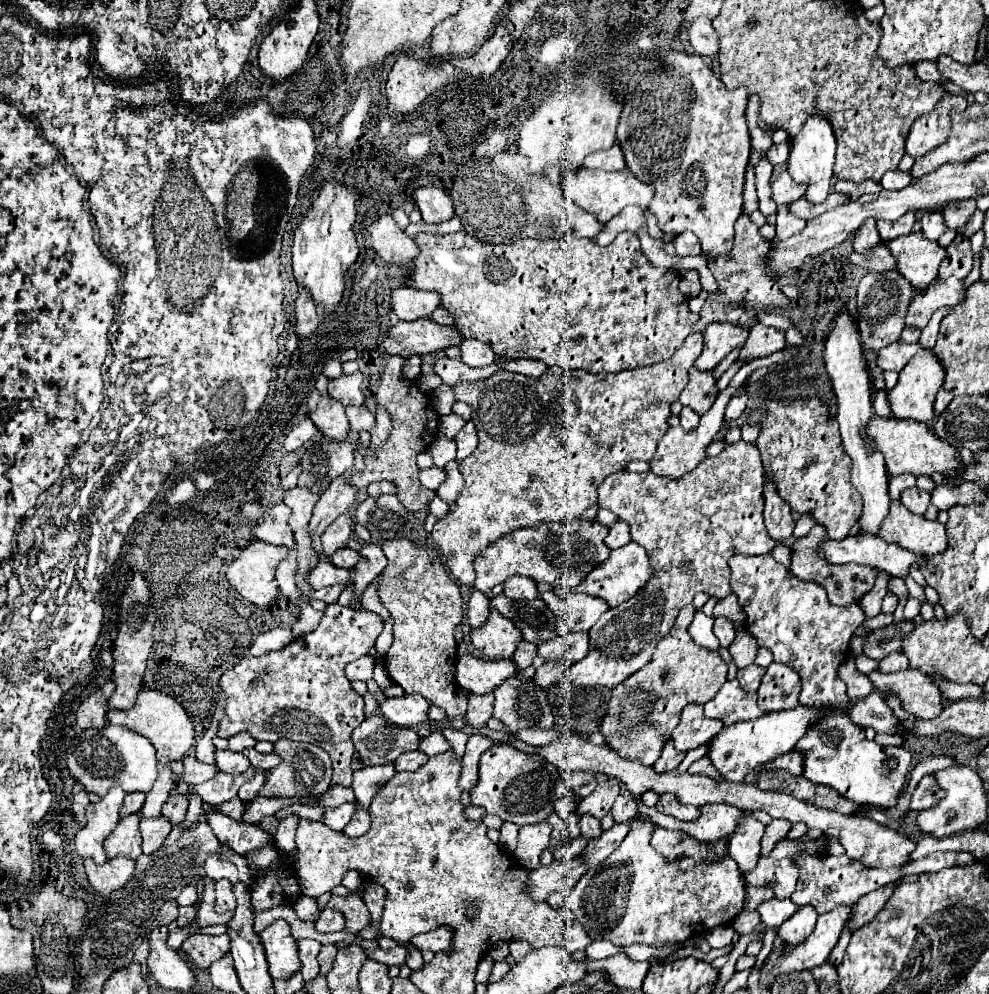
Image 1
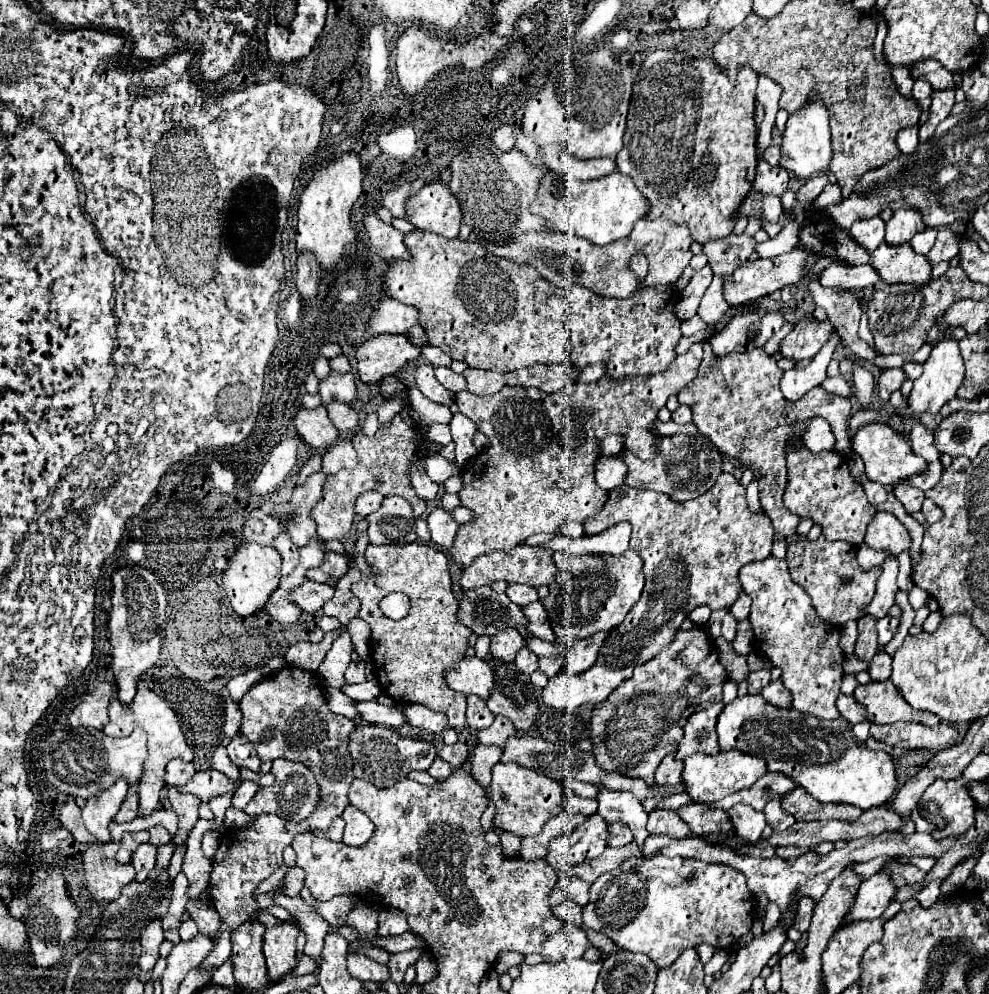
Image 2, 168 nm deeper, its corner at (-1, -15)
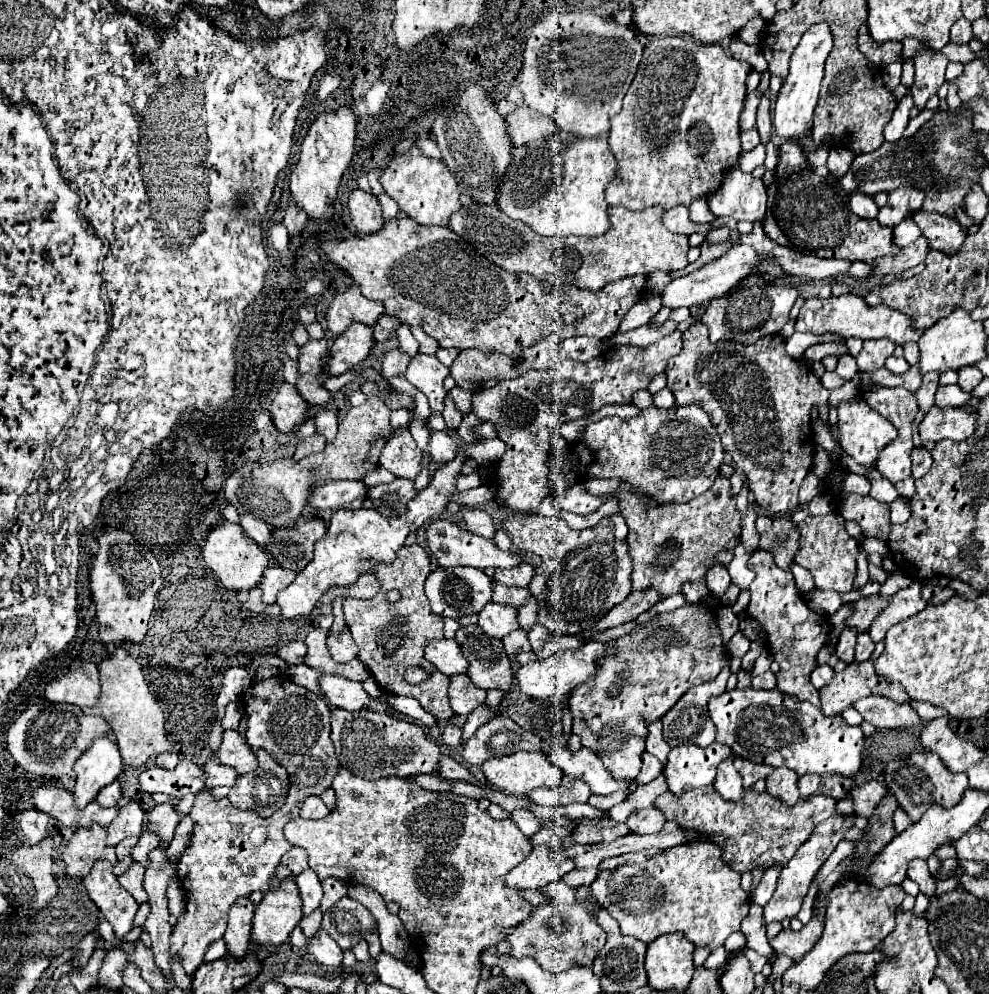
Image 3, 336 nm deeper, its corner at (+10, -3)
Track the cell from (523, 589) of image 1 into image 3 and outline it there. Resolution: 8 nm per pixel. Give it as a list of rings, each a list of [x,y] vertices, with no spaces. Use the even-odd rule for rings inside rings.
[[[520,563],[514,569],[496,569],[494,581],[506,587],[528,587],[532,577],[534,577],[534,567],[528,563]]]

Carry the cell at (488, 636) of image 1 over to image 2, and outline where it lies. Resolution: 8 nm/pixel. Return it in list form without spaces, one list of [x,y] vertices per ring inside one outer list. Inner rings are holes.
[[[505,627],[505,631],[497,631],[497,635],[491,637],[491,653],[493,657],[511,663],[517,655],[517,651],[525,645],[523,635],[517,629]]]

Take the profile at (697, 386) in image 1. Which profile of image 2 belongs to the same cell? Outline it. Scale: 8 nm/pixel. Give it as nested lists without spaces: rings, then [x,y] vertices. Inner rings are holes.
[[[703,341],[703,351],[705,355],[697,377],[677,393],[679,403],[691,407],[693,423],[721,449],[721,453],[735,457],[743,467],[753,471],[759,481],[759,499],[763,511],[771,519],[775,533],[781,537],[793,537],[799,515],[783,505],[783,493],[789,481],[785,461],[787,443],[799,445],[803,441],[803,431],[813,417],[827,419],[831,429],[847,429],[853,405],[849,399],[831,395],[821,387],[811,389],[799,401],[787,401],[779,389],[783,371],[763,349],[715,359],[709,343]]]

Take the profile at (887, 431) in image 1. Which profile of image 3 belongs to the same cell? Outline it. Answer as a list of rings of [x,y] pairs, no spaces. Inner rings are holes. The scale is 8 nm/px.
[[[846,401],[838,405],[838,429],[840,429],[842,449],[850,457],[854,457],[858,465],[864,465],[864,467],[872,467],[876,463],[878,453],[896,439],[896,429],[890,425],[890,421],[884,419],[872,407],[868,407],[864,401],[858,401],[858,403]]]

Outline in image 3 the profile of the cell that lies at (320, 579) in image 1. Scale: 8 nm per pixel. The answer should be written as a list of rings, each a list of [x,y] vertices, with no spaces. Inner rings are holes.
[[[278,565],[266,567],[264,577],[260,581],[260,587],[264,591],[264,601],[266,603],[276,603],[276,593],[286,589],[288,583],[294,581],[294,577],[296,577],[296,573],[290,571],[290,569],[282,569]]]

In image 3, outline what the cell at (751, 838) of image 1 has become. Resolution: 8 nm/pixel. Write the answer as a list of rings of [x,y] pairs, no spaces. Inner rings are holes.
[[[724,763],[718,767],[718,779],[714,781],[714,789],[718,795],[726,801],[742,801],[744,799],[744,787],[742,787],[742,777],[738,771],[732,767],[732,763]]]

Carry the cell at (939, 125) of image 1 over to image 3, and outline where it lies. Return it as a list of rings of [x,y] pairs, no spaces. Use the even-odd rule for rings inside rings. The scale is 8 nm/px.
[[[932,51],[920,53],[914,57],[916,65],[916,77],[910,87],[910,95],[914,99],[914,105],[922,111],[926,107],[926,101],[938,93],[938,89],[944,85],[944,71],[948,65],[948,59],[942,55],[932,57]]]

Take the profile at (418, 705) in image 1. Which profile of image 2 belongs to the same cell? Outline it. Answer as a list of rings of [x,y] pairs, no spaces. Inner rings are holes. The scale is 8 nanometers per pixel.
[[[375,699],[373,701],[353,701],[353,703],[355,703],[359,715],[373,725],[383,725],[383,727],[397,729],[405,723],[405,715],[401,713],[399,705],[385,707],[385,705],[379,705]]]

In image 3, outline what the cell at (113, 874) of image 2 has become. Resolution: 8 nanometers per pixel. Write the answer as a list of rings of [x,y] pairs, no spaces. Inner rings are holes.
[[[92,827],[92,829],[76,829],[70,843],[66,845],[62,859],[66,863],[66,873],[72,877],[86,877],[90,873],[90,867],[98,859],[106,859],[110,863],[116,863],[114,851],[106,845],[106,829],[104,827]]]

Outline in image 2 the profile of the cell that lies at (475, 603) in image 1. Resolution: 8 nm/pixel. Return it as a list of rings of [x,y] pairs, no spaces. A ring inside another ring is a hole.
[[[481,635],[475,643],[475,655],[479,659],[483,659],[485,663],[491,663],[493,665],[493,673],[495,673],[495,687],[493,687],[493,695],[489,695],[489,699],[485,701],[489,711],[493,711],[495,715],[505,715],[513,721],[515,729],[519,731],[527,731],[535,717],[537,717],[537,711],[539,711],[539,693],[541,689],[539,687],[533,687],[529,675],[523,675],[521,671],[517,671],[517,667],[513,667],[513,663],[499,663],[499,659],[495,661],[493,655],[489,655],[489,637],[487,635]]]

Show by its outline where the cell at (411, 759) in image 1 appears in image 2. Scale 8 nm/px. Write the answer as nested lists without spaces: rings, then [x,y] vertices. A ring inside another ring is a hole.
[[[437,757],[437,759],[435,759],[435,763],[433,763],[433,765],[431,765],[431,769],[429,769],[429,775],[441,781],[441,779],[447,779],[447,777],[449,777],[449,773],[453,773],[453,771],[455,771],[455,767],[451,767],[445,759]]]

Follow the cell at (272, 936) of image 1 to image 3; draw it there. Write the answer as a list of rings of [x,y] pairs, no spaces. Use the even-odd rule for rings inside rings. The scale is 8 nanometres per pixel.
[[[286,881],[278,889],[266,891],[262,903],[256,905],[256,913],[252,921],[252,941],[256,945],[274,945],[274,947],[286,943],[288,935],[302,919],[300,909],[302,909],[302,901],[298,899],[298,889],[294,887],[294,881]]]

